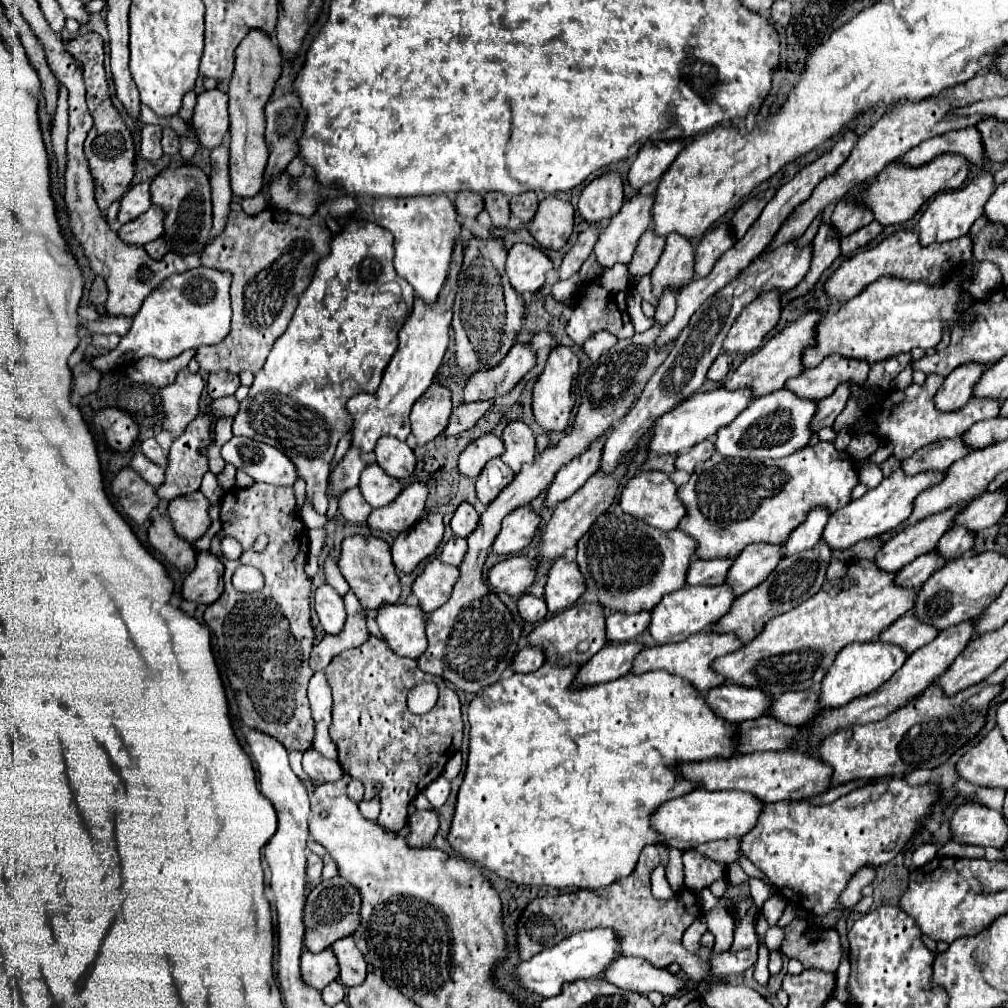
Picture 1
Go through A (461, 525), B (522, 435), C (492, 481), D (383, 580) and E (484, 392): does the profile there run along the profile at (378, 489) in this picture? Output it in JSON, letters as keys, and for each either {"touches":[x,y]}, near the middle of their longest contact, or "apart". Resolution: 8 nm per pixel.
{"A":"apart","B":"apart","C":"apart","D":"apart","E":"apart"}

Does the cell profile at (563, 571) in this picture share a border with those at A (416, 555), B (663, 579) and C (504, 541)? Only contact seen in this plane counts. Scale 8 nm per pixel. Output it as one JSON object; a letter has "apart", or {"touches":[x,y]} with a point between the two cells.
{"A":"apart","B":{"touches":[581,574]},"C":"apart"}

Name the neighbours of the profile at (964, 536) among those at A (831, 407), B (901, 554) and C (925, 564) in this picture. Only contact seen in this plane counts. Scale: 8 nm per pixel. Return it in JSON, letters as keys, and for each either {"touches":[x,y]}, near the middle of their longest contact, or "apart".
{"A":"apart","B":{"touches":[939,539]},"C":{"touches":[940,555]}}

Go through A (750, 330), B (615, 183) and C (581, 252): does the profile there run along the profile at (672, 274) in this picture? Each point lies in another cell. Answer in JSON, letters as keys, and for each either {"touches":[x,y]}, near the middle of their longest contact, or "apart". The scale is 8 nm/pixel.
{"A":"apart","B":"apart","C":"apart"}

